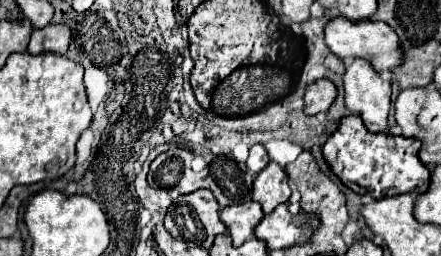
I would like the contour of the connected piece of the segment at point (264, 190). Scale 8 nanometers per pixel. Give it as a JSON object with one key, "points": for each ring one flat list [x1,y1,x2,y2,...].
{"points":[[269,163,253,181,251,197,253,201,261,203,263,213,271,213,277,205,287,203,289,195,291,195,289,177,285,169,279,167,277,163]]}

